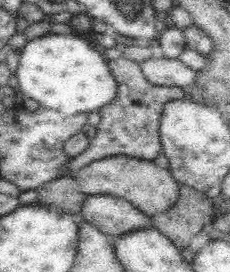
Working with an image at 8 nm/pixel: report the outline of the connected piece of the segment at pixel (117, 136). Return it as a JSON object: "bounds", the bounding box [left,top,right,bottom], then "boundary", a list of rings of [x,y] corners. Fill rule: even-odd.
{"bounds":[62,56,187,176],"boundary":[[[124,56],[116,61],[108,61],[110,74],[116,80],[116,95],[114,99],[100,107],[100,121],[97,124],[96,135],[90,138],[88,147],[66,161],[62,167],[62,176],[72,176],[94,160],[103,157],[125,155],[153,161],[161,153],[159,139],[160,111],[164,101],[168,99],[184,99],[187,90],[178,87],[154,86],[143,77],[139,63],[129,61]]]}

